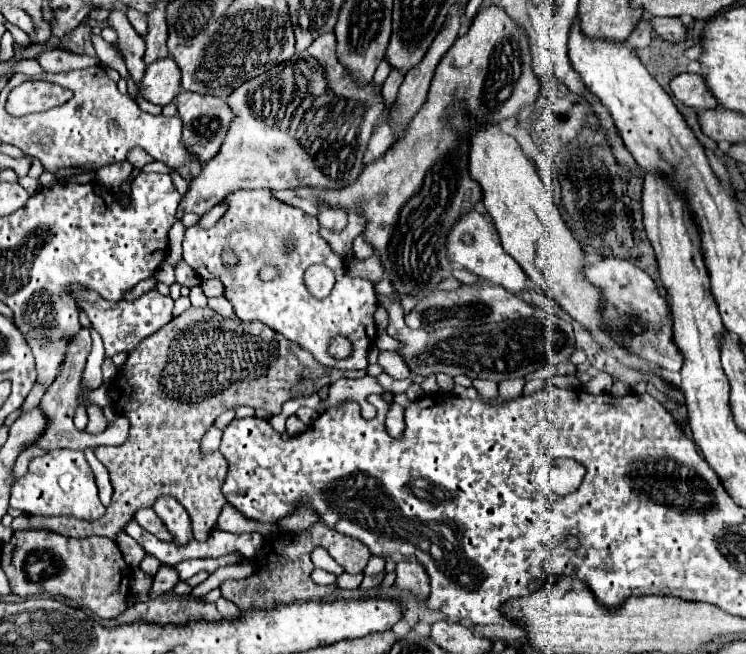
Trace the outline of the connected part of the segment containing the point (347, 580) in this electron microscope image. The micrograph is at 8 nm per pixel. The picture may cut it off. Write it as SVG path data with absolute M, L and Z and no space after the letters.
M340 574L338 578L336 578L336 586L338 588L344 588L344 590L354 590L354 588L358 588L360 586L360 582L362 582L362 578L364 578L364 574Z

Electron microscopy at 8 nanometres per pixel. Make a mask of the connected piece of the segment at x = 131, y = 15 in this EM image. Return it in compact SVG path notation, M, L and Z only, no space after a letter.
M132 8L126 12L126 16L128 16L130 24L134 26L134 30L136 30L140 36L144 36L144 34L146 34L146 16L144 16L142 12L138 12L138 10L132 10Z

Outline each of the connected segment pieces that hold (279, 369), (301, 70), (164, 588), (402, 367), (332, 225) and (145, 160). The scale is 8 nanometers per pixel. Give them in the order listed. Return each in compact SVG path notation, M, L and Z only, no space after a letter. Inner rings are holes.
M190 306L186 312L172 318L160 332L154 332L152 336L144 338L136 346L136 350L130 352L126 364L115 378L116 388L110 389L110 397L116 412L128 416L130 420L130 438L120 448L96 448L96 456L110 472L110 482L114 486L112 502L106 508L106 514L96 522L82 522L66 516L36 518L20 514L12 522L12 530L48 530L72 538L88 538L96 534L116 540L116 536L126 528L126 524L134 518L134 514L140 508L152 508L156 498L172 496L190 514L194 538L208 540L208 536L216 528L216 520L224 506L222 482L228 472L228 464L222 455L200 455L198 444L212 426L212 422L222 412L236 410L238 406L262 408L268 414L280 414L284 402L292 398L310 396L318 392L322 386L330 384L330 368L324 368L324 364L316 364L316 358L308 350L300 348L300 344L292 344L292 340L284 340L284 336L280 336L266 324L260 324L258 320L254 320L252 324L244 324L244 320L224 318L208 306Z
M326 32L304 50L304 54L286 60L278 70L254 78L254 82L244 82L228 96L228 106L236 114L228 136L218 152L208 164L204 164L200 176L196 176L188 188L188 194L178 206L178 218L184 212L194 212L198 216L206 214L216 206L226 194L238 188L298 188L312 186L324 190L340 190L356 182L364 168L364 152L372 134L372 126L384 114L384 98L380 88L372 82L362 86L358 80L348 76L348 70L340 64L336 56L336 36Z
M160 566L160 568L158 568L158 574L154 576L154 582L152 582L152 592L154 592L156 596L166 594L166 592L170 592L170 590L174 588L174 584L176 584L178 580L180 580L180 578L178 578L178 572L176 572L174 566Z
M380 352L378 364L392 378L408 378L410 376L410 368L408 368L406 360L402 358L402 354L398 354L398 352Z
M320 206L320 214L318 214L318 222L322 228L332 230L332 232L342 232L348 224L348 214L344 210L338 208L328 208L328 206Z
M138 148L138 150L134 150L132 154L128 154L128 162L130 162L132 166L136 166L136 168L142 168L142 166L154 162L154 160L152 160L152 156L148 156L146 152L142 152L142 150Z

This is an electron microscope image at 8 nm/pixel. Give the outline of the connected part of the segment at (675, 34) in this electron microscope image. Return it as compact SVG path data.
M650 18L656 30L656 36L668 42L686 42L688 30L680 18Z

